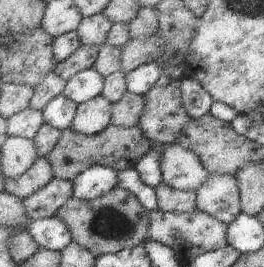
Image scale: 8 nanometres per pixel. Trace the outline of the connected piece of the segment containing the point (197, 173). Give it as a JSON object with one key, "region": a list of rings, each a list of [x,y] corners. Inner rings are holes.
{"region":[[[151,141],[150,150],[155,150],[159,159],[162,182],[171,188],[195,192],[210,176],[194,152],[177,141],[172,144]]]}

